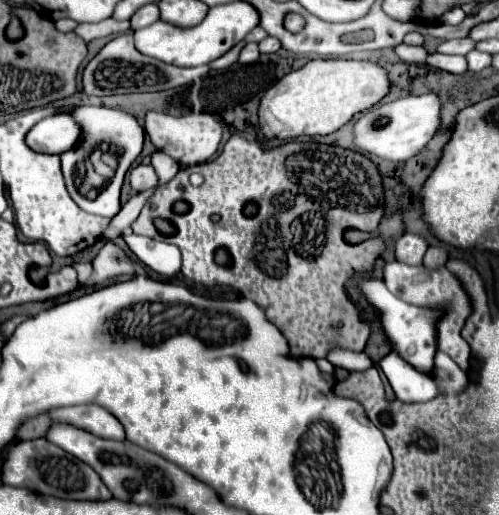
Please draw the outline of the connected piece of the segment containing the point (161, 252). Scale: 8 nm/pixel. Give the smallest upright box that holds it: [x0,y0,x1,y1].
[124,233,180,279]

